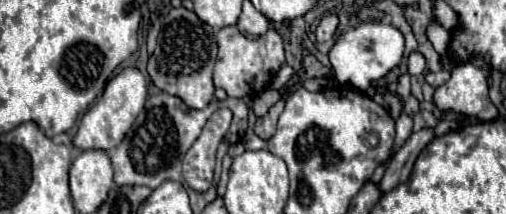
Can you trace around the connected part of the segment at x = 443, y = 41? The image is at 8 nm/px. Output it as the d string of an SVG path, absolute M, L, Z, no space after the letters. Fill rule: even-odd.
M433 23L433 25L427 29L427 37L429 37L429 41L433 43L433 47L435 47L435 51L437 51L439 55L445 55L445 53L447 53L447 49L449 49L449 37L451 37L447 29L443 29L441 25Z

